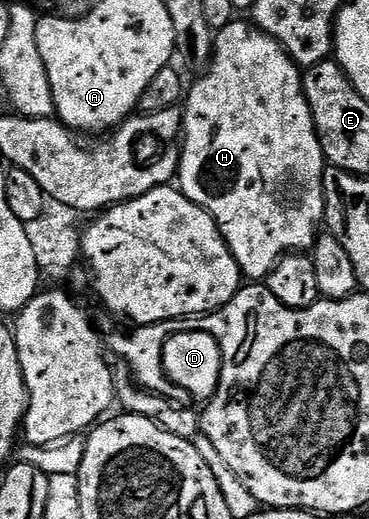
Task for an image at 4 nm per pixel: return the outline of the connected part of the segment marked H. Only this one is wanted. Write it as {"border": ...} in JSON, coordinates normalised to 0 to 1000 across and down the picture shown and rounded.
{"border":[[[642,35],[631,39],[623,50],[612,50],[599,62],[583,64],[572,118],[558,137],[545,145],[556,146],[523,170],[518,164],[507,171],[504,191],[493,200],[499,260],[488,287],[482,360],[504,382],[515,382],[515,389],[547,397],[585,422],[591,443],[602,451],[623,489],[634,489],[653,526],[675,541],[705,543],[737,526],[737,518],[767,493],[832,487],[854,470],[856,457],[878,432],[878,326],[883,310],[867,268],[856,256],[835,191],[824,187],[824,156],[816,133],[789,116],[780,98],[751,77],[724,69],[707,54],[694,52],[691,44],[664,39]]]}

